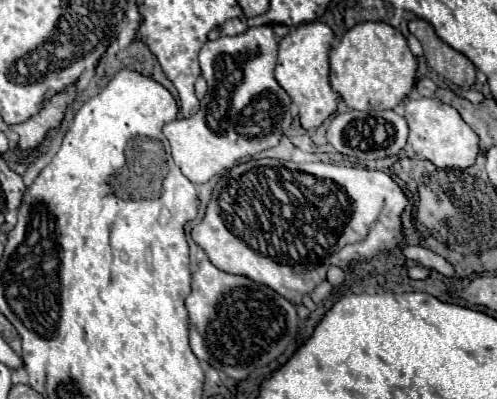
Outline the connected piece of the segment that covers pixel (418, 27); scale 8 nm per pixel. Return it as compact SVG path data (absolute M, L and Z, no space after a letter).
M415 18L409 22L409 32L417 36L417 40L423 46L423 54L429 62L429 66L433 70L437 70L441 76L445 76L447 80L451 80L457 86L469 88L475 84L475 66L473 62L459 54L457 50L451 50L451 46L447 46L433 30L433 26L423 20L423 18Z

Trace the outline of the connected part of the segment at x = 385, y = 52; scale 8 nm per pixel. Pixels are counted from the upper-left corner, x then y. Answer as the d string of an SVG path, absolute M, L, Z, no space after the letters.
M385 22L355 24L351 30L347 30L343 34L341 42L331 48L329 64L331 64L333 90L339 92L339 96L345 100L345 104L353 110L389 110L389 108L395 108L399 102L403 102L407 98L407 94L415 86L417 58L409 50L405 36Z

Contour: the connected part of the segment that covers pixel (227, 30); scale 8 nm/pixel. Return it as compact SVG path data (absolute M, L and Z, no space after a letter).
M230 19L226 21L222 26L220 34L225 36L235 36L245 33L248 30L248 28L249 27L244 19Z

